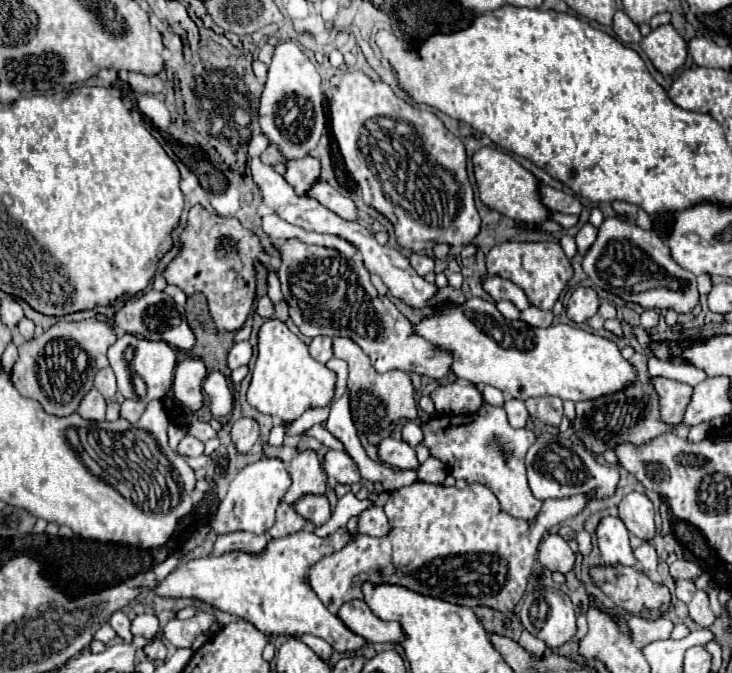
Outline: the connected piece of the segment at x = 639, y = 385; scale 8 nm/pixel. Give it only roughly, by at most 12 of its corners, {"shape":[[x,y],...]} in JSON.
{"shape":[[650,380],[576,402],[576,438],[594,454],[672,432]]}

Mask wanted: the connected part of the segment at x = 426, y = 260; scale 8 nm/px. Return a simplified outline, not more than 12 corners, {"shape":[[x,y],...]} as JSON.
{"shape":[[412,254],[410,264],[424,276],[434,270],[434,258]]}

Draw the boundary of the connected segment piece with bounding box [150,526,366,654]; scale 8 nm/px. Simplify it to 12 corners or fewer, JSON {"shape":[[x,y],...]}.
{"shape":[[346,526],[272,538],[258,554],[182,560],[152,586],[260,632],[366,644],[306,574],[352,540]]}

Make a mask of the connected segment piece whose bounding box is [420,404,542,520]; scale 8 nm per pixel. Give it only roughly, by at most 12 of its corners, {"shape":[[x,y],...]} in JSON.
{"shape":[[504,408],[420,428],[454,478],[488,486],[530,520],[524,456],[536,442]]}

